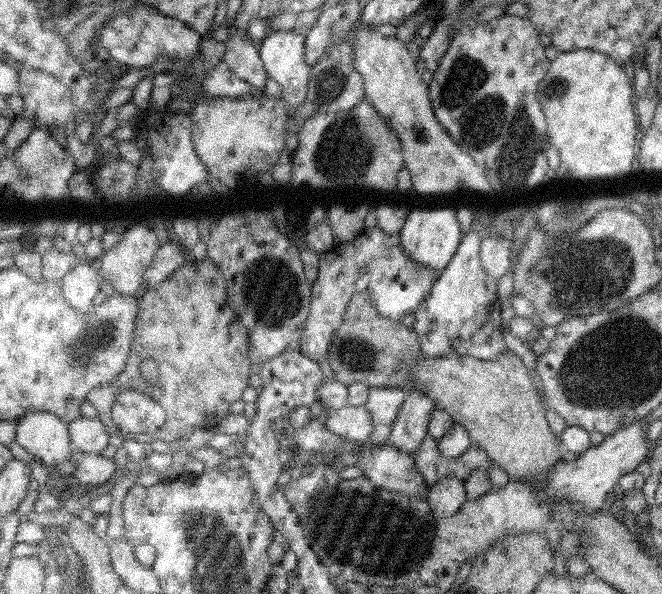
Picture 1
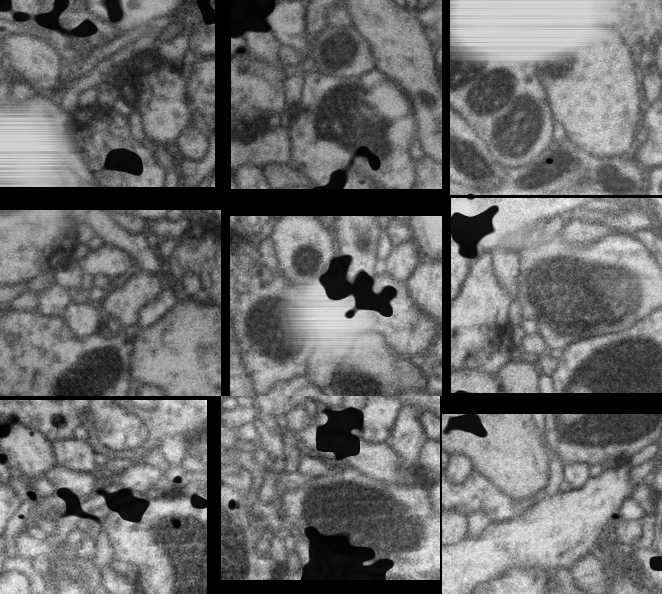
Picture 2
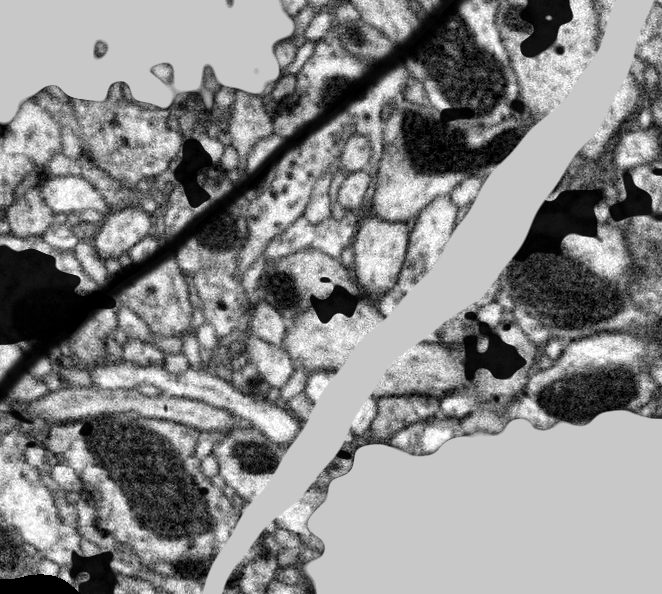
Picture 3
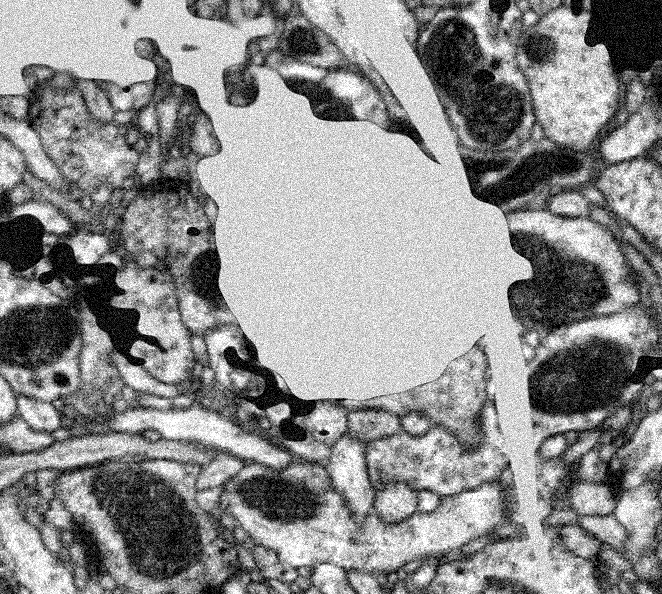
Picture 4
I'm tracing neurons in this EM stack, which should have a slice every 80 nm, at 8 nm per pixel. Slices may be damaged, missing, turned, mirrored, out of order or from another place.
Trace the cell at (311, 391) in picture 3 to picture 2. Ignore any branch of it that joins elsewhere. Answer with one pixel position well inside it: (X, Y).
(380, 415)

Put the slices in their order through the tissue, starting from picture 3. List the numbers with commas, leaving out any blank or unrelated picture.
3, 4, 2, 1

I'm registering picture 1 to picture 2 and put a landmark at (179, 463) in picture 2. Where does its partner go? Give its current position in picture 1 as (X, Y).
(192, 448)

